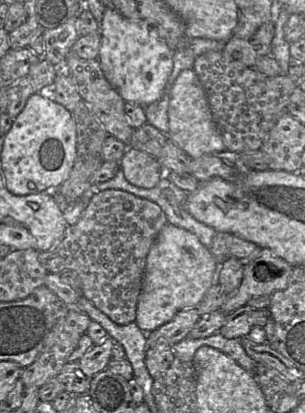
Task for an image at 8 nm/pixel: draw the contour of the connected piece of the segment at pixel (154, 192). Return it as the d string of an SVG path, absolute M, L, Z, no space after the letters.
M119 168L112 179L92 185L79 199L88 202L94 194L108 189L124 190L135 196L155 202L165 213L168 223L190 231L196 235L205 247L211 247L216 231L196 220L188 212L186 202L189 193L177 187L168 178L162 177L153 188L140 188L129 183L123 171Z

